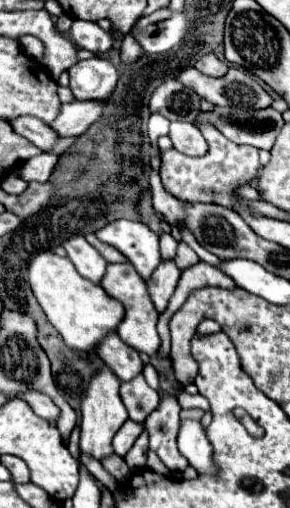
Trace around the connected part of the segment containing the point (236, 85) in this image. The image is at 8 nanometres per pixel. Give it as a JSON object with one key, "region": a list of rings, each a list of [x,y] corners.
{"region":[[[231,66],[227,76],[223,78],[211,78],[195,68],[185,68],[177,74],[177,80],[193,88],[203,100],[217,106],[267,108],[273,102],[273,98],[261,88],[261,84],[251,80],[251,74],[235,66]]]}

